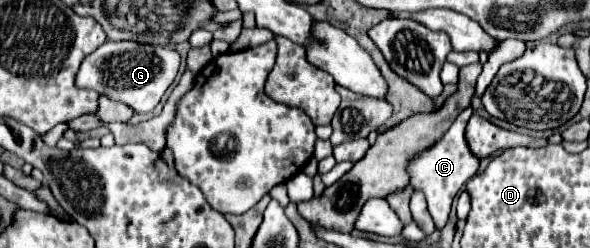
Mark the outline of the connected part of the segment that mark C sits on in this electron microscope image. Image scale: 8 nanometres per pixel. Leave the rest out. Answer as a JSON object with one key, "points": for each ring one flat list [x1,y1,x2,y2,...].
{"points":[[469,105,453,121,451,129,439,141,435,141,435,145,427,147,419,155,415,153,415,157,411,157,407,161,407,173,409,173,411,185,413,185,415,191,423,191,423,195,427,199,427,209,429,209,437,229,445,227,445,223,449,219,449,213,451,213,453,199,457,197,463,183,467,183,479,169,479,159,471,153,471,149,467,145,467,139,465,139,465,127,467,127,467,121,469,121,471,113,473,113,473,109]]}

